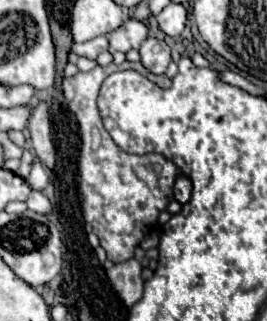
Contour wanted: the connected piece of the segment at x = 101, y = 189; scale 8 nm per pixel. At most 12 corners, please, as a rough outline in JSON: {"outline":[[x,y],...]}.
{"outline":[[140,62],[64,78],[80,126],[82,216],[126,262],[172,202],[178,170],[122,152],[98,110],[102,82]]}

